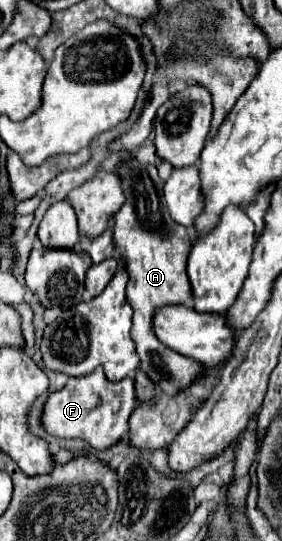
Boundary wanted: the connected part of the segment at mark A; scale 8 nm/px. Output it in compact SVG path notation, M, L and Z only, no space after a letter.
M124 154L122 166L116 170L122 178L126 202L112 218L114 240L118 248L124 248L124 262L130 274L126 296L134 308L132 340L140 356L140 370L154 382L158 392L178 394L192 386L192 382L204 376L204 366L192 358L186 358L168 346L164 346L152 328L154 312L164 306L186 304L192 298L192 288L186 276L186 258L192 248L188 228L172 222L164 202L164 180L158 176L156 166L142 166L132 156Z

